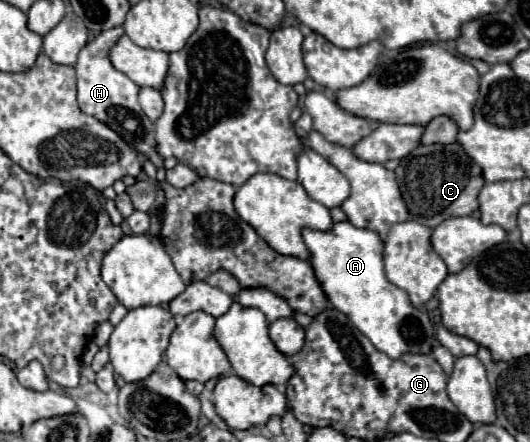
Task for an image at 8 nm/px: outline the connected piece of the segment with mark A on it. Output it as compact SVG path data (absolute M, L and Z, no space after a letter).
M339 221L333 223L331 229L327 231L313 231L313 229L303 229L303 241L309 249L309 263L315 271L315 277L325 291L327 299L333 303L335 309L347 315L347 319L385 355L397 359L401 353L431 353L431 345L435 341L435 329L429 319L429 315L421 309L415 309L403 289L393 285L383 271L383 261L381 261L381 245L383 241L379 239L377 231L371 229L359 229L353 227L349 221Z

